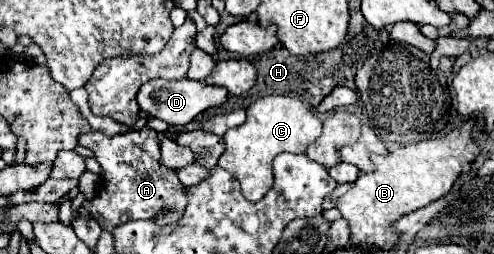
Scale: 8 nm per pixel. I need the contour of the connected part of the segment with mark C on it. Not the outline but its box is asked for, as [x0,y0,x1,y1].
[218,96,322,202]

